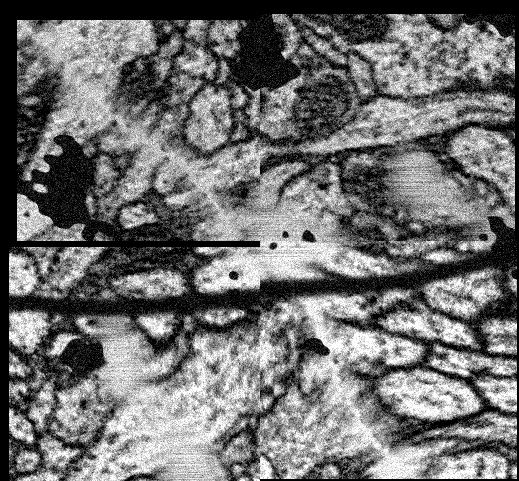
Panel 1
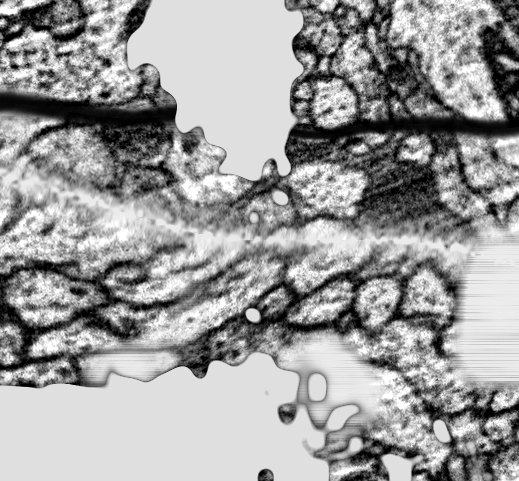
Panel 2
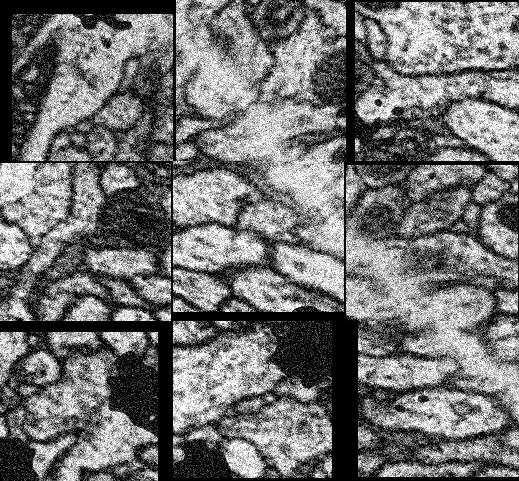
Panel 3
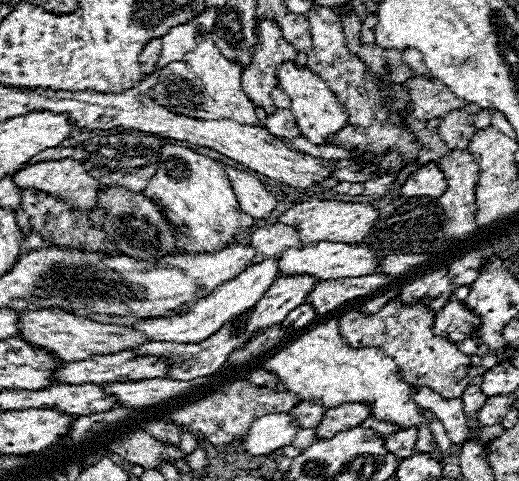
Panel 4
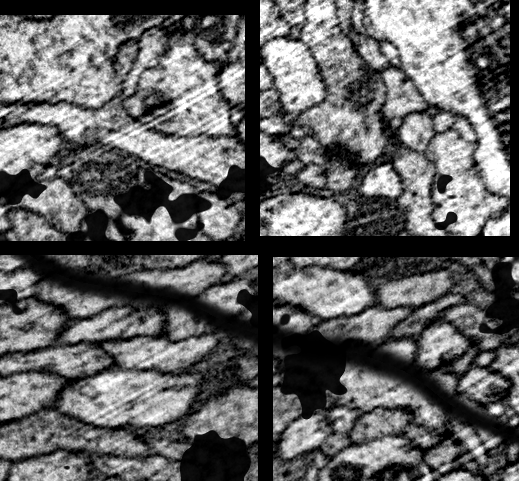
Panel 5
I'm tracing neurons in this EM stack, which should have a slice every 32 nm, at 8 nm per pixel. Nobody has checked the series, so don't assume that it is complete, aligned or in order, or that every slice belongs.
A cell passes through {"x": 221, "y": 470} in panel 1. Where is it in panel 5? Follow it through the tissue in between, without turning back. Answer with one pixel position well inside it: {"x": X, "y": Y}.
{"x": 384, "y": 422}

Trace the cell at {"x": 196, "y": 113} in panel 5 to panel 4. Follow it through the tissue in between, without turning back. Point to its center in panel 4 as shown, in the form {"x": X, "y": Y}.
{"x": 206, "y": 86}

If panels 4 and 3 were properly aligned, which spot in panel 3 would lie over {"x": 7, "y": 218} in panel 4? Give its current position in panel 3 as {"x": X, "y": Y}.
{"x": 486, "y": 206}

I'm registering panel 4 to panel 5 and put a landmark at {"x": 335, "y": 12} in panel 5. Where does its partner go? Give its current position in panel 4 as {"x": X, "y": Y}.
{"x": 341, "y": 31}

